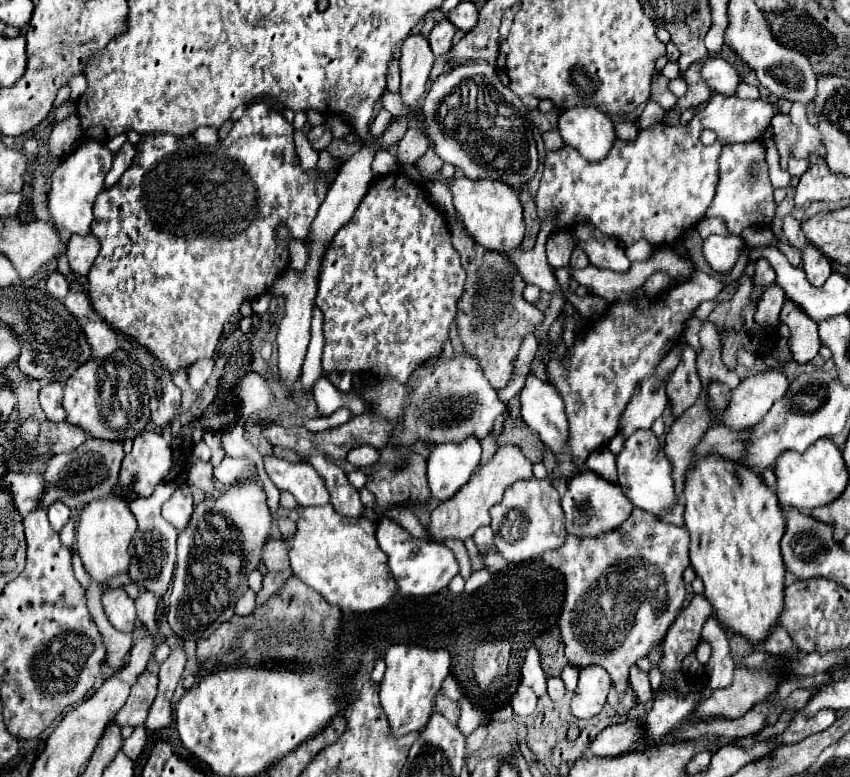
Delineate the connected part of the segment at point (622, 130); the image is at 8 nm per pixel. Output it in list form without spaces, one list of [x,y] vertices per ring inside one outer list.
[[[615,123],[615,131],[617,131],[617,137],[623,139],[623,141],[635,141],[637,133],[639,133],[639,127],[635,123]]]

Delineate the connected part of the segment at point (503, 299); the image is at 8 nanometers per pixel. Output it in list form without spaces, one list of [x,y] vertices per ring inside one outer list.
[[[435,181],[427,185],[427,191],[431,197],[431,203],[437,209],[441,209],[451,223],[453,245],[459,251],[463,269],[467,273],[465,295],[459,301],[461,305],[459,305],[459,315],[457,315],[459,335],[463,339],[467,353],[473,355],[473,359],[479,363],[487,381],[499,389],[509,381],[509,375],[513,371],[513,359],[519,353],[519,345],[525,333],[535,333],[535,329],[543,323],[543,313],[535,305],[523,299],[523,289],[527,283],[507,263],[507,255],[487,251],[485,247],[477,245],[473,237],[469,237],[459,225],[453,223],[455,207],[451,201],[449,187],[445,183]]]

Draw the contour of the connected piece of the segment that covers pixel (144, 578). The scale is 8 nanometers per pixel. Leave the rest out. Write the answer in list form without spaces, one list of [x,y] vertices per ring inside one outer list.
[[[161,483],[157,485],[157,489],[153,491],[151,497],[137,497],[131,503],[131,511],[137,517],[137,525],[139,525],[139,535],[143,537],[143,553],[133,553],[133,561],[129,567],[129,577],[141,587],[147,589],[155,595],[163,595],[169,589],[169,583],[173,579],[173,567],[175,567],[175,547],[177,547],[177,529],[173,529],[173,525],[169,525],[169,521],[165,521],[161,517],[161,505],[169,499],[169,495],[175,491],[177,485],[173,483]]]

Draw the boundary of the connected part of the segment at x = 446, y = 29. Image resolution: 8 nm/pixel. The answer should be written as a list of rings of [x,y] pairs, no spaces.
[[[447,19],[439,21],[439,23],[433,27],[433,31],[429,33],[429,45],[431,45],[435,57],[441,57],[441,55],[445,55],[445,53],[451,49],[451,39],[453,39],[455,31],[457,31],[457,29],[455,29]]]

